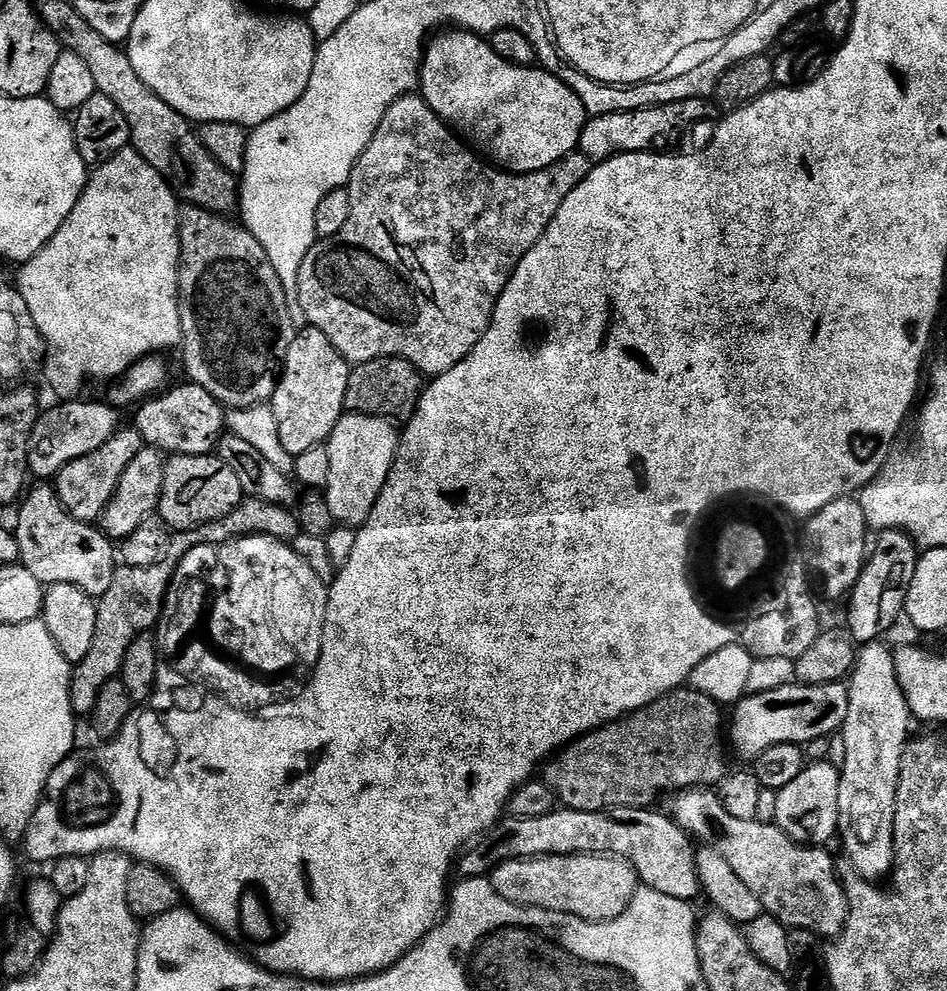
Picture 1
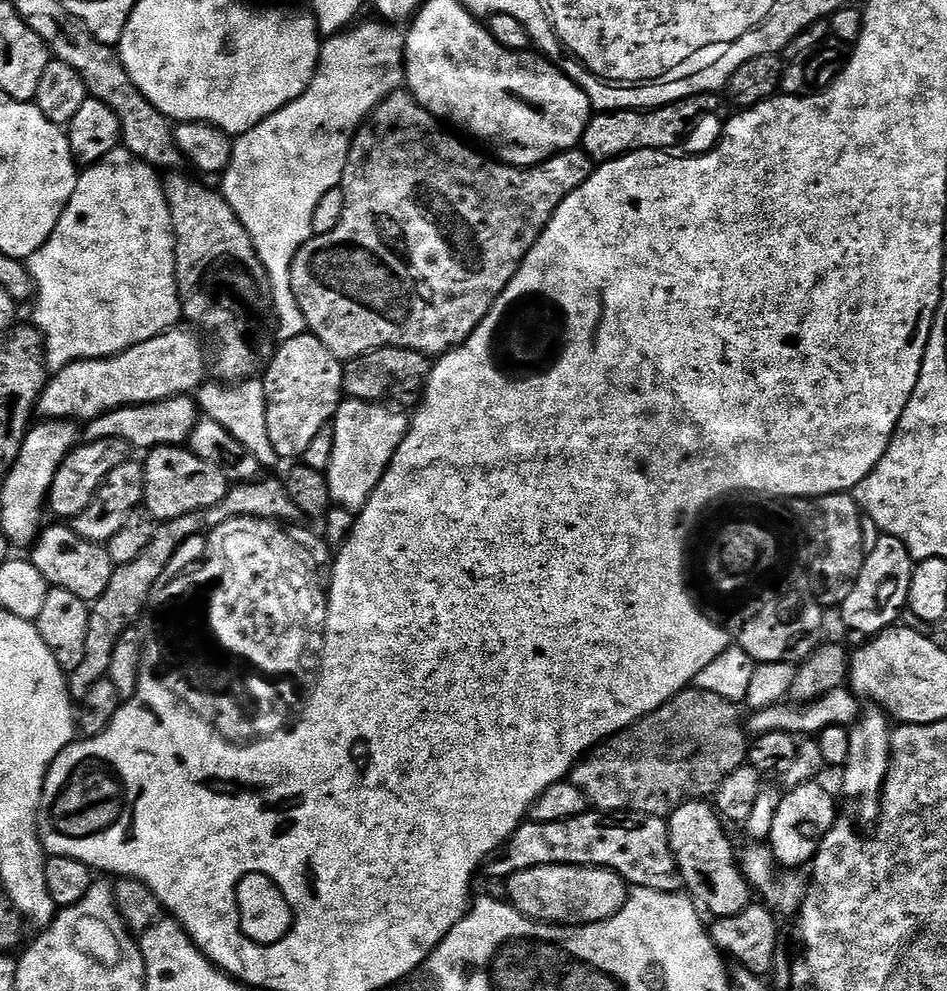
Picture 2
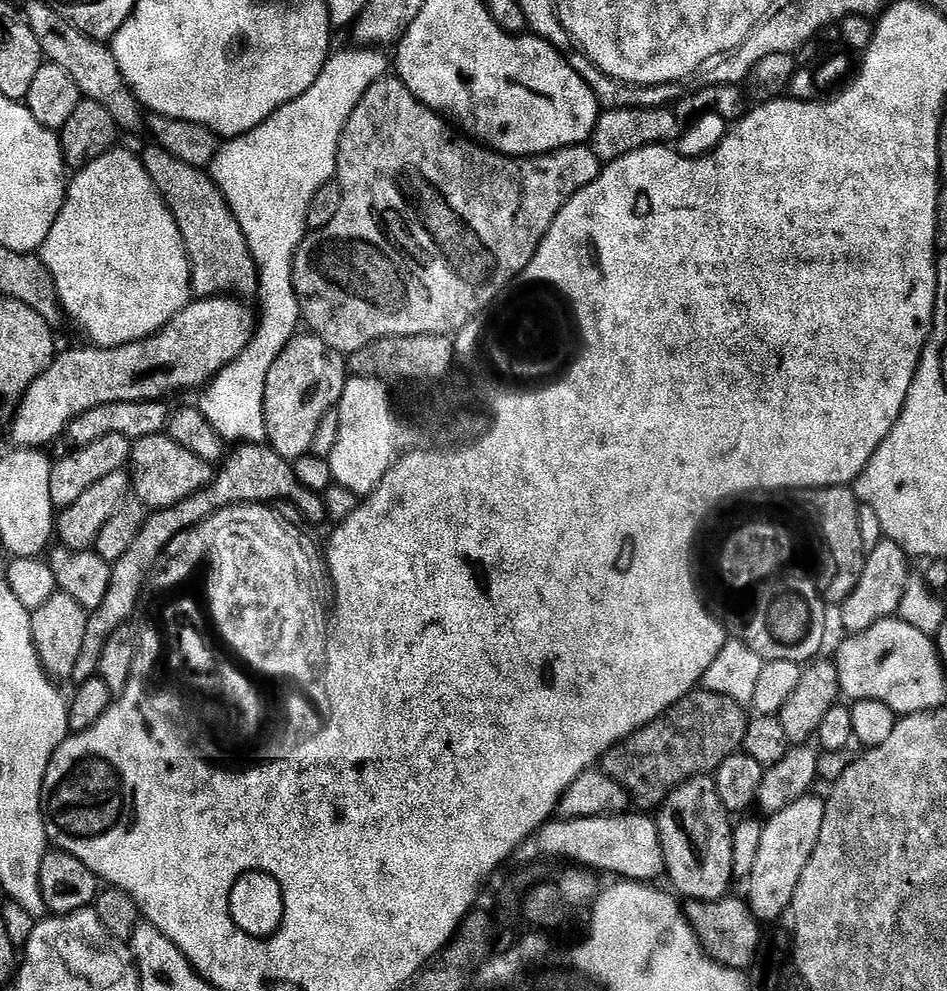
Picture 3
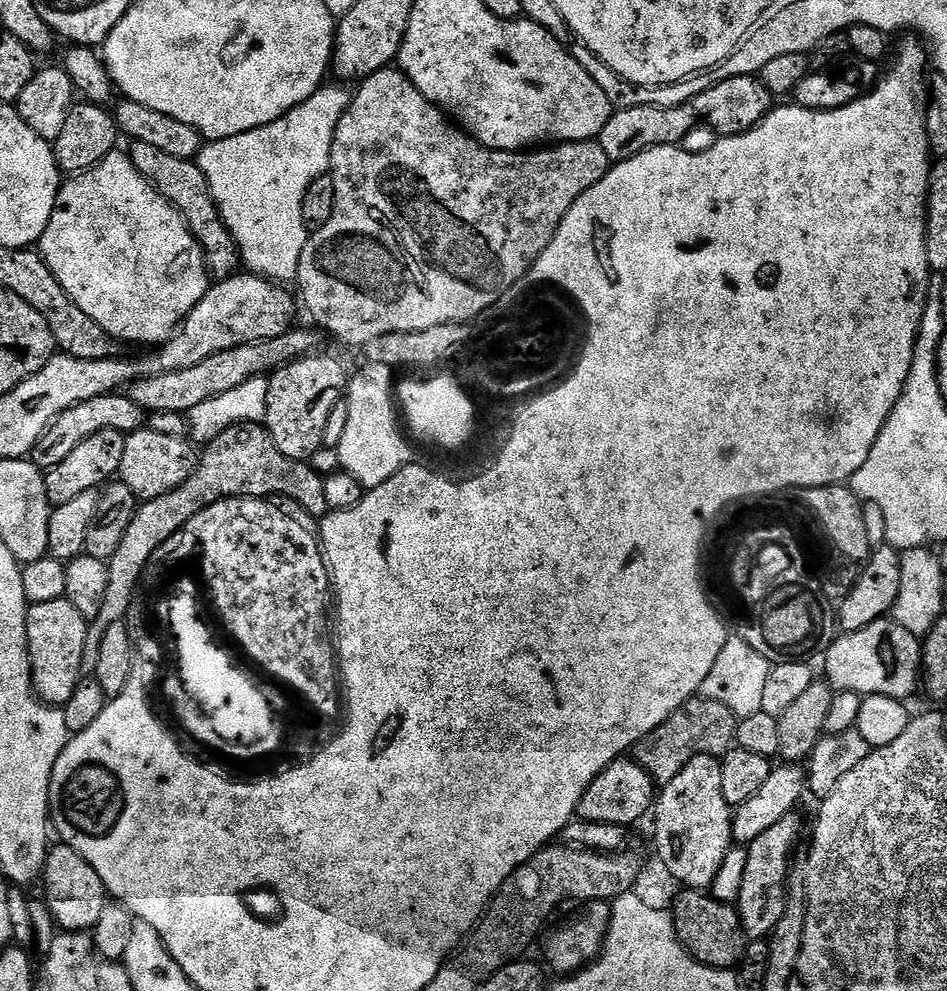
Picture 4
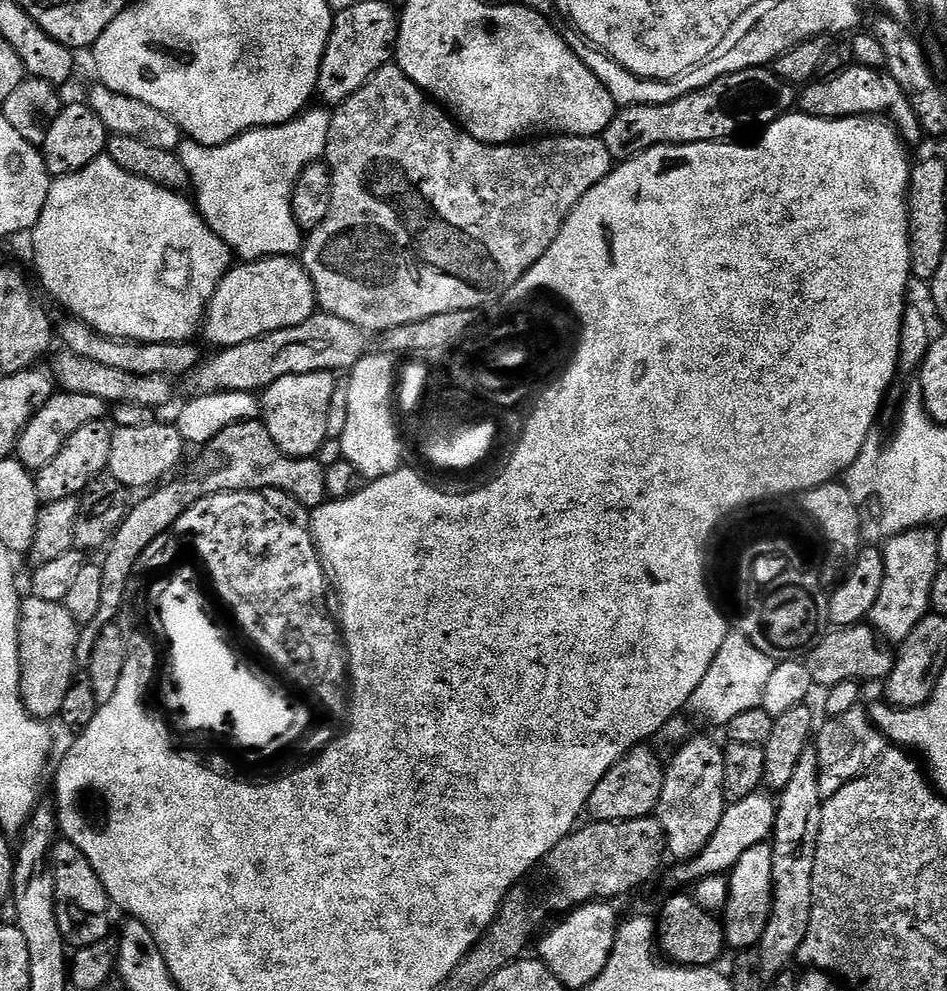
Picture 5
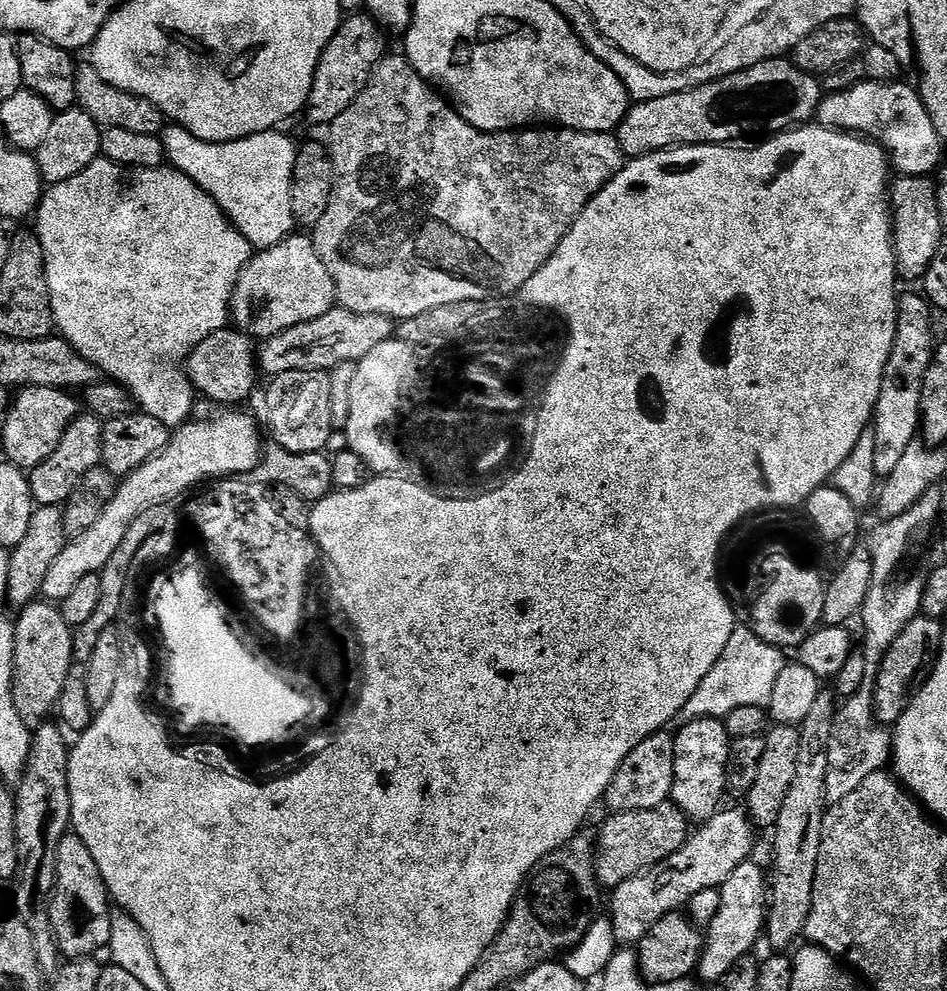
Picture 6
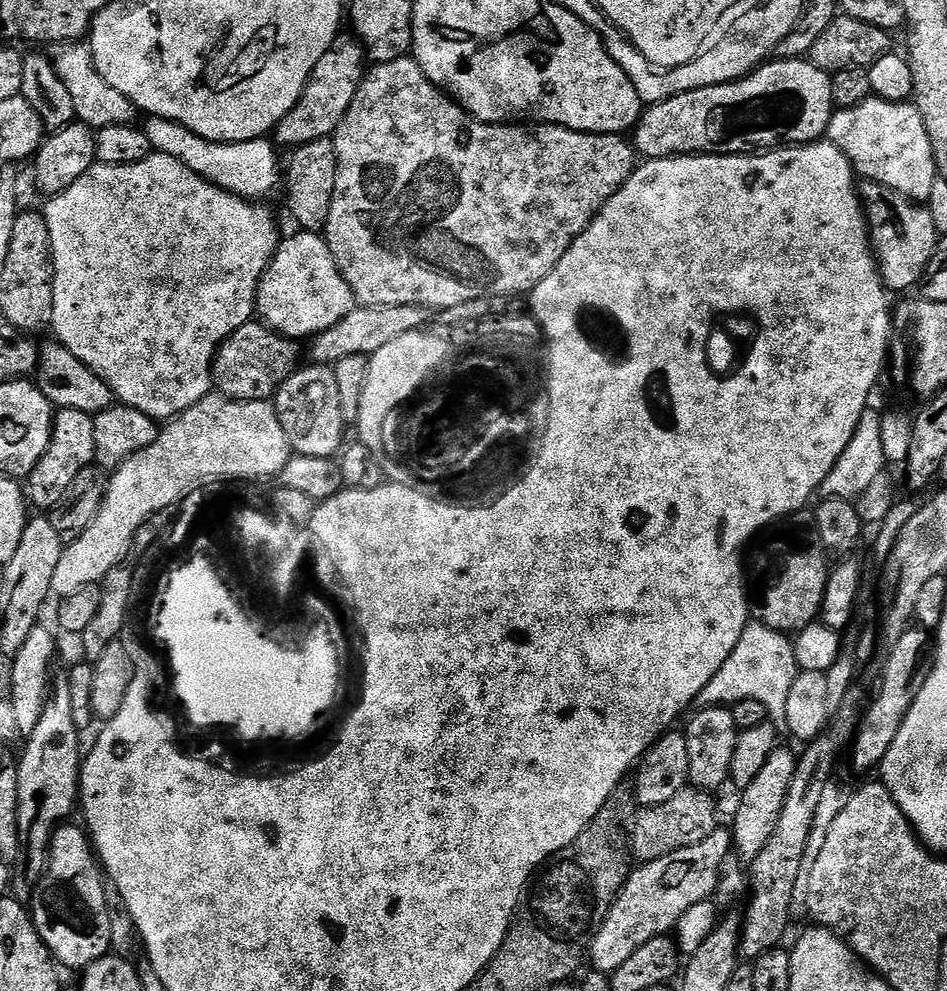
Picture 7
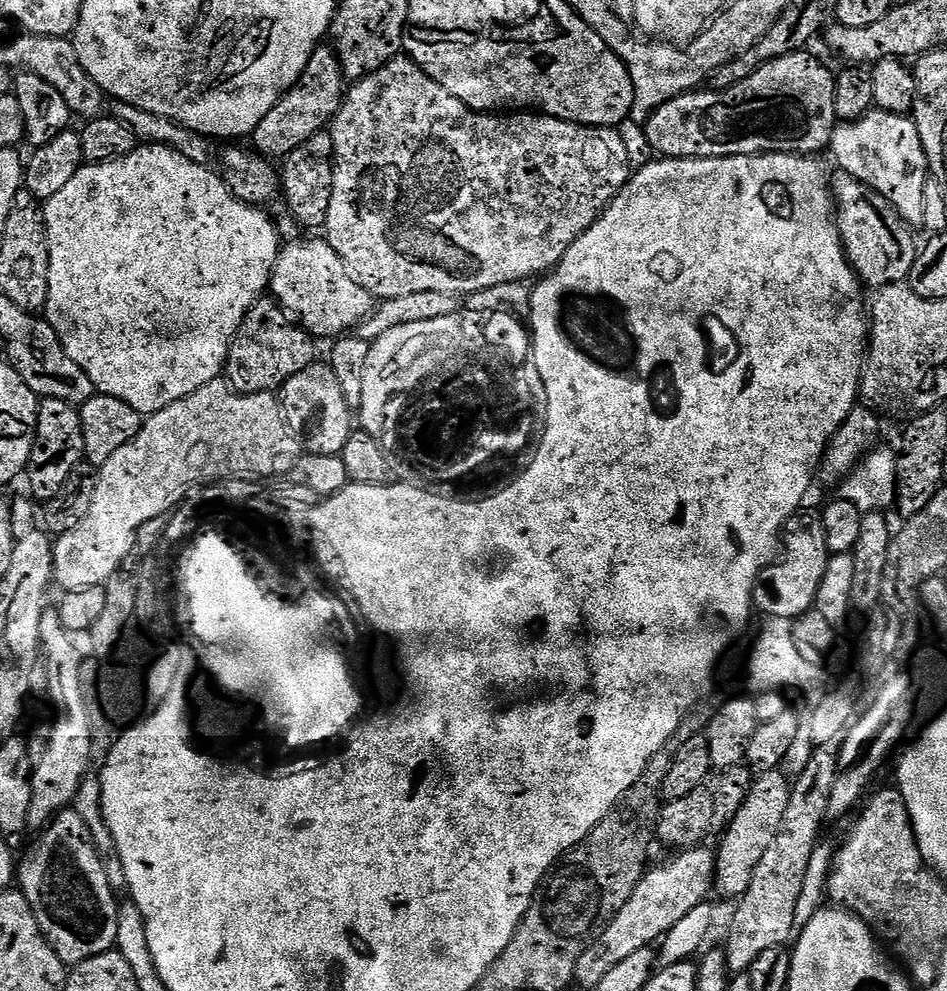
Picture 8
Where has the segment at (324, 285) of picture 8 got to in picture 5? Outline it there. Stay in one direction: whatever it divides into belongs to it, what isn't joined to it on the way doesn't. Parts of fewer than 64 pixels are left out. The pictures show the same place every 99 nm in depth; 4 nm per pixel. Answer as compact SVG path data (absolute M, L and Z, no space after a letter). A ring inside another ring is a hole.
M271 256L265 260L249 260L229 268L222 282L214 290L204 317L202 336L213 344L213 349L229 348L242 342L250 342L254 338L262 338L274 330L298 326L298 322L306 322L306 318L315 316L317 311L314 282L299 259L291 256Z

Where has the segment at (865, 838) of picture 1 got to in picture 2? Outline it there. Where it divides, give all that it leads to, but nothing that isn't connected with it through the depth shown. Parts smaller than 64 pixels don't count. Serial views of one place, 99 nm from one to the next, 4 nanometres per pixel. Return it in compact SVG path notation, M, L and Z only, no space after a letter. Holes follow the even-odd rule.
M868 706L860 713L860 719L850 728L850 750L844 773L844 792L848 796L860 796L856 808L869 826L880 819L880 794L888 777L888 763L892 760L892 730L894 724L887 712L879 706Z

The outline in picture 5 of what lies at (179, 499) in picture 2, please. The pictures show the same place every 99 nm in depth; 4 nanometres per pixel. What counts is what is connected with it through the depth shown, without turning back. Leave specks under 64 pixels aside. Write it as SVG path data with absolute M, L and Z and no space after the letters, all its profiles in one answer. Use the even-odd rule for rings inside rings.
M157 422L150 426L116 428L114 450L110 454L108 472L114 478L118 478L118 482L122 482L122 486L126 486L129 490L136 490L136 488L148 490L167 481L175 473L172 471L183 462L184 451L186 445L175 423Z

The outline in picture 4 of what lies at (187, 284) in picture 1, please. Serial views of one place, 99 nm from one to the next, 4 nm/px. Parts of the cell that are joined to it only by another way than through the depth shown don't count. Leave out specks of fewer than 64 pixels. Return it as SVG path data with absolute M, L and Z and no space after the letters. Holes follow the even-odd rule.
M135 142L131 147L130 155L134 166L180 211L186 226L199 242L200 249L204 251L204 265L208 268L209 277L219 282L237 275L242 264L240 250L230 230L226 230L218 214L218 206L210 194L210 182L206 182L206 174L202 174L195 160L173 158L171 154L158 150L158 146L150 146L150 142Z

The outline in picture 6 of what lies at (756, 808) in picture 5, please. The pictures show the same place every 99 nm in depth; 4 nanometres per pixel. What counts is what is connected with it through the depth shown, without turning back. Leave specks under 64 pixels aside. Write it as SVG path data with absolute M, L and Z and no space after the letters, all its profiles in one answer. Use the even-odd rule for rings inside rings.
M720 810L701 823L688 840L670 858L649 868L640 876L630 878L611 889L612 913L610 919L617 945L636 946L640 939L666 914L683 909L696 894L704 890L719 889L753 855L752 832L754 825L743 811Z

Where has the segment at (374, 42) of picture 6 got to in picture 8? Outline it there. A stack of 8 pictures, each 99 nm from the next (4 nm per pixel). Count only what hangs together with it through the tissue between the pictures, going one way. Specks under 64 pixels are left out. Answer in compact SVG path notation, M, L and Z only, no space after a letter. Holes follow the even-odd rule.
M317 46L296 85L284 93L274 110L270 110L270 114L266 114L266 118L262 118L262 122L258 122L258 126L252 131L250 140L251 143L256 143L255 151L265 158L290 155L298 150L298 146L302 146L302 142L306 142L306 138L314 138L314 134L325 131L331 125L345 95L346 81L336 49Z

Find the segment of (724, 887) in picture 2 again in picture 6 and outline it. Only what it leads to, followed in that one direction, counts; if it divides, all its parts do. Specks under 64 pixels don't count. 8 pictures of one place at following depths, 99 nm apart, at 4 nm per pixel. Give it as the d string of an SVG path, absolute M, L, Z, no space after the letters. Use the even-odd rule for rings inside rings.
M695 719L694 722L681 725L677 729L673 740L675 742L675 774L670 789L671 801L678 805L691 821L701 824L715 816L721 809L722 798L725 799L727 788L725 786L726 770L728 769L731 736L721 719Z

